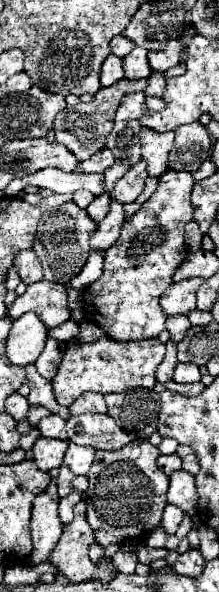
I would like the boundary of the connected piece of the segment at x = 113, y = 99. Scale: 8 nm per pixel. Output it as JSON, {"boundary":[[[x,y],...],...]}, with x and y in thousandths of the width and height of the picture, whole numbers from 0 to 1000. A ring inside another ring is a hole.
{"boundary":[[[557,133],[548,140],[521,140],[511,147],[475,147],[457,150],[438,160],[429,160],[429,171],[420,174],[356,174],[338,177],[329,184],[301,181],[292,188],[274,188],[247,201],[247,225],[256,225],[256,235],[274,242],[292,242],[311,252],[329,252],[329,258],[384,272],[402,265],[420,265],[438,255],[475,252],[484,248],[484,231],[493,225],[511,221],[511,211],[521,211],[521,194],[548,181],[548,167],[584,157],[612,157],[612,154],[658,154],[676,144],[676,133],[648,133],[648,137],[584,137],[584,133]]]}

